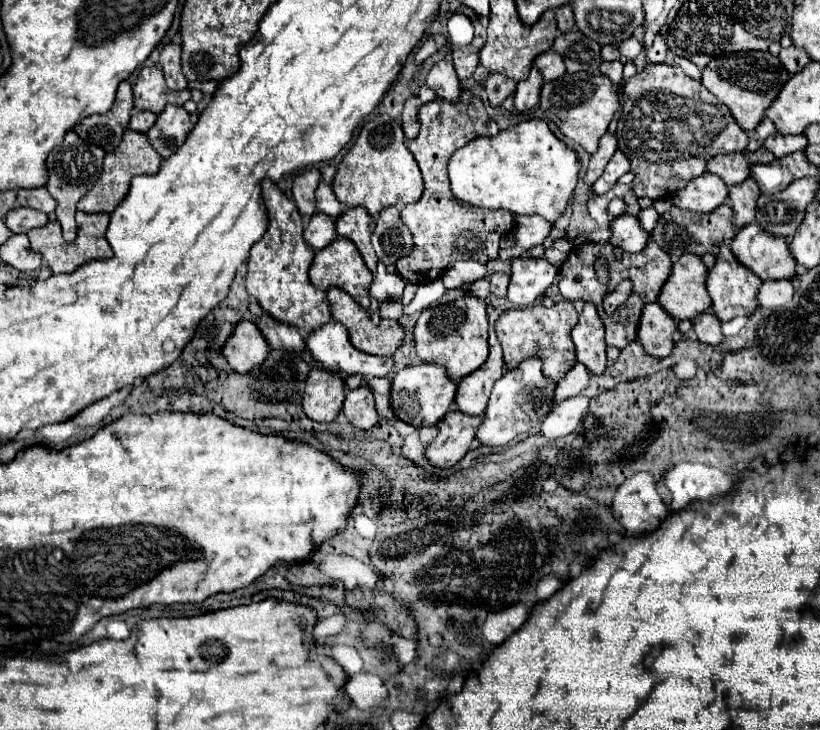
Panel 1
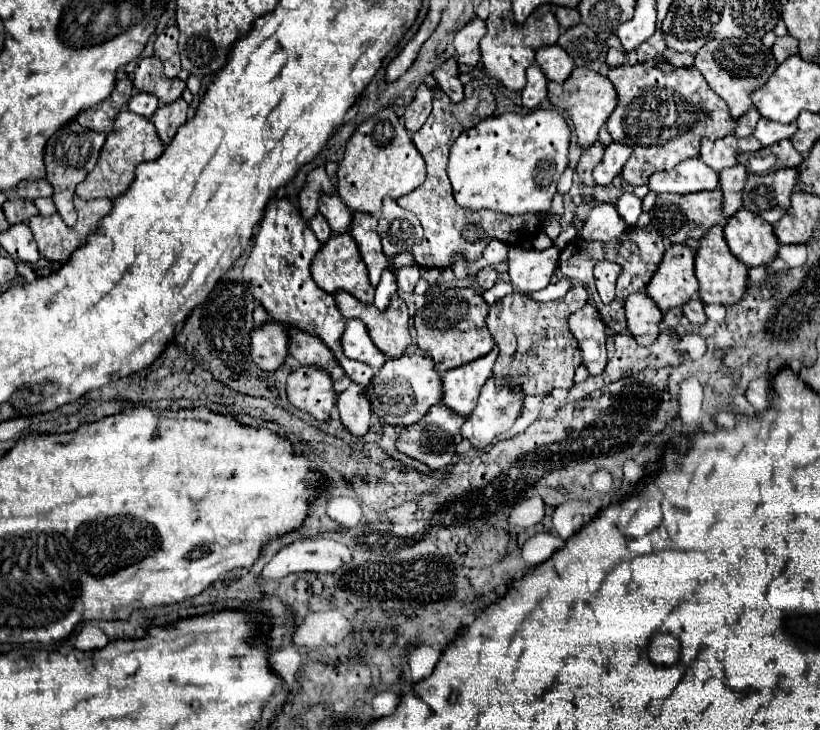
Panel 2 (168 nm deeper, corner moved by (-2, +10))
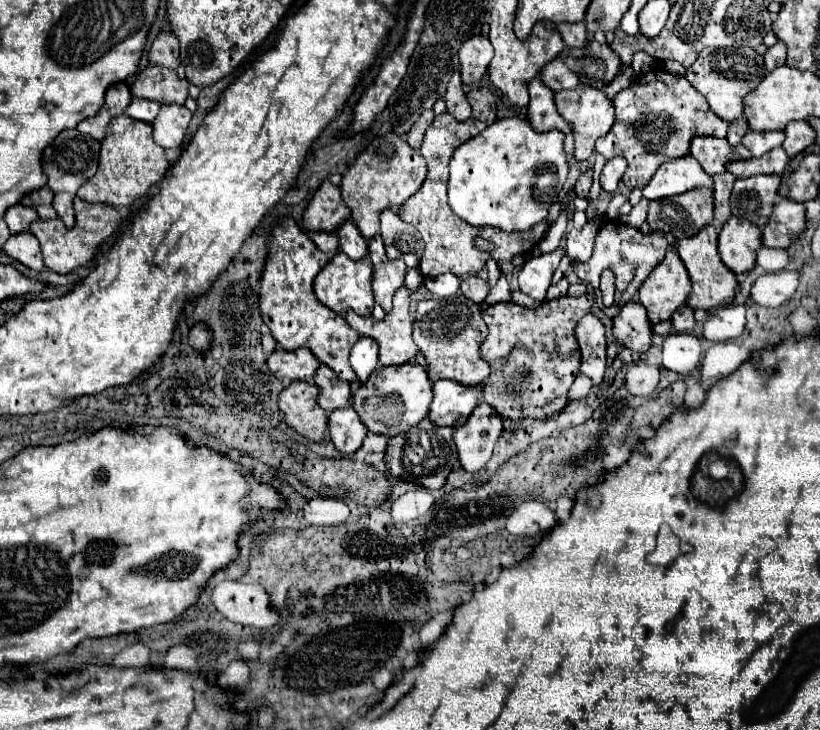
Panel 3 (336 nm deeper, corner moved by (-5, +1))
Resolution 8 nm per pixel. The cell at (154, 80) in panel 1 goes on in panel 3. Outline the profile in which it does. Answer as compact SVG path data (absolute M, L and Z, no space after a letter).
M149 65L137 75L135 83L131 85L131 93L139 99L149 99L167 105L171 103L183 105L185 99L189 97L187 87L189 87L187 79L179 79L175 71Z

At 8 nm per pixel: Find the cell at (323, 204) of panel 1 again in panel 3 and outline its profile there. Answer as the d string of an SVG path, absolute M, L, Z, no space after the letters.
M351 219L341 223L341 227L337 229L337 237L339 237L339 249L347 253L351 259L361 259L367 255L367 239L357 231Z

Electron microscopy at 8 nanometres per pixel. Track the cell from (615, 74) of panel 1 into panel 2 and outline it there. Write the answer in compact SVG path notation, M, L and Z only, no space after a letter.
M656 58L656 60L640 62L634 66L626 64L618 68L610 68L608 78L610 82L614 82L614 88L618 94L618 106L610 114L606 122L606 130L610 132L614 142L622 142L632 148L632 154L622 168L622 178L626 184L632 184L632 186L646 184L650 174L654 174L656 170L670 170L678 162L698 156L702 136L708 136L710 140L718 140L734 132L736 120L730 116L728 106L718 94L712 92L708 82L702 78L702 74L694 66L676 68L662 58Z

